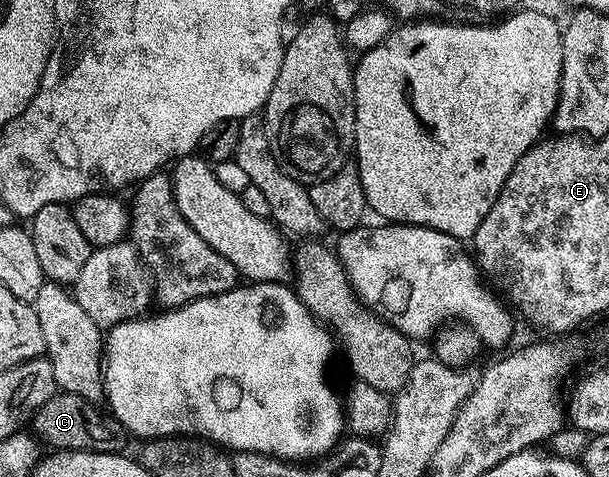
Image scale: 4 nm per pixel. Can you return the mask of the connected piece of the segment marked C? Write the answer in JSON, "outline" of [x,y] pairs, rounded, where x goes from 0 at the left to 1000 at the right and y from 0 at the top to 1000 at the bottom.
{"outline":[[[90,824],[71,853],[56,868],[53,904],[71,931],[97,945],[149,945],[151,950],[205,948],[210,906],[207,893],[166,851],[123,828]]]}

